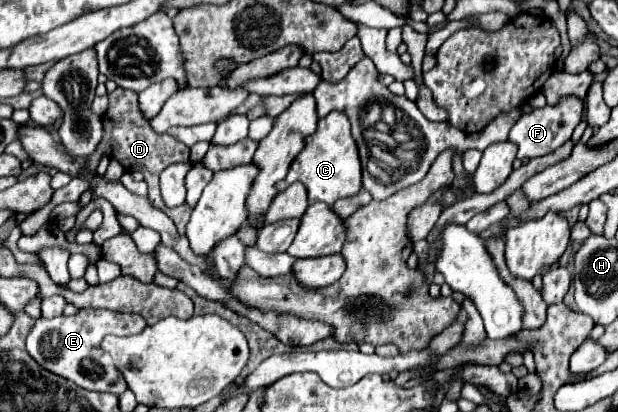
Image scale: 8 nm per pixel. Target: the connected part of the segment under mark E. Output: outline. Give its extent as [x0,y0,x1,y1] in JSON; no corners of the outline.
[26,309,146,395]

